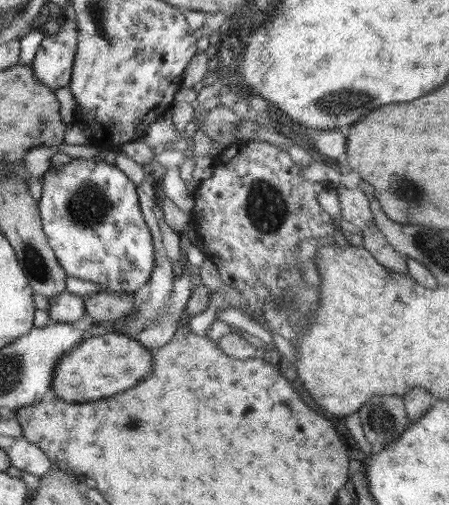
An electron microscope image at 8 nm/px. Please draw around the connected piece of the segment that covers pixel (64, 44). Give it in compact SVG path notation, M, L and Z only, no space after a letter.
M61 17L60 23L62 26L57 34L45 36L30 65L38 81L52 91L69 85L78 51L77 21Z

